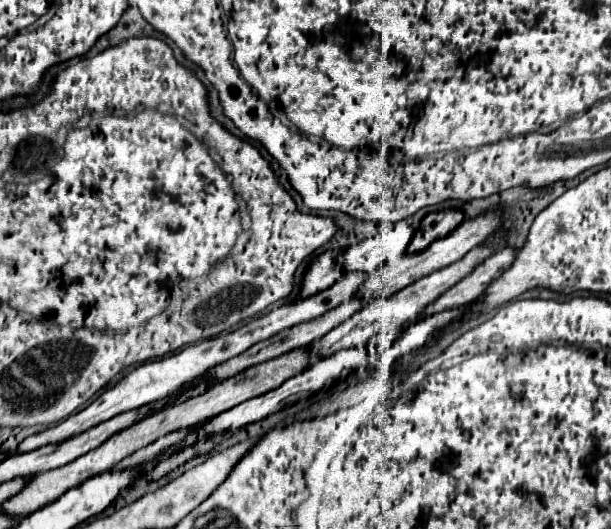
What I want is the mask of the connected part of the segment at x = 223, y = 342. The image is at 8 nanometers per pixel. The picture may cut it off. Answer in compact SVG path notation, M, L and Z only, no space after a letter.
M344 273L332 287L316 293L314 297L308 297L304 301L294 301L294 303L288 303L288 305L282 305L278 309L272 309L270 313L262 315L262 317L256 317L252 319L248 325L232 331L232 333L222 333L218 337L212 337L212 339L206 339L206 341L200 341L196 345L190 345L186 349L182 349L180 353L176 355L170 355L166 359L158 359L158 361L150 361L150 363L144 363L140 367L136 367L134 371L130 371L126 377L122 377L114 387L106 389L94 403L90 403L86 409L74 413L72 417L64 419L62 423L56 423L54 427L46 429L46 431L40 431L36 435L30 435L26 437L20 445L18 445L18 451L20 453L26 453L26 451L32 451L32 449L38 449L42 445L48 445L48 443L56 443L56 441L66 441L68 437L72 435L78 435L78 433L84 433L86 429L92 429L96 427L98 423L102 421L108 421L112 417L116 417L118 413L124 413L124 411L130 411L130 409L138 409L140 405L148 405L152 401L158 401L160 397L166 397L168 393L172 393L172 389L178 389L180 385L192 381L192 377L198 377L200 373L204 373L204 369L212 367L212 365L218 365L218 363L224 363L240 353L244 353L246 349L250 349L252 345L256 345L258 341L264 341L284 329L290 329L292 325L298 325L298 323L304 323L304 321L312 321L320 315L324 315L326 311L334 309L336 305L340 305L342 301L348 301L352 297L352 293L358 289L358 285L366 279L366 273Z

